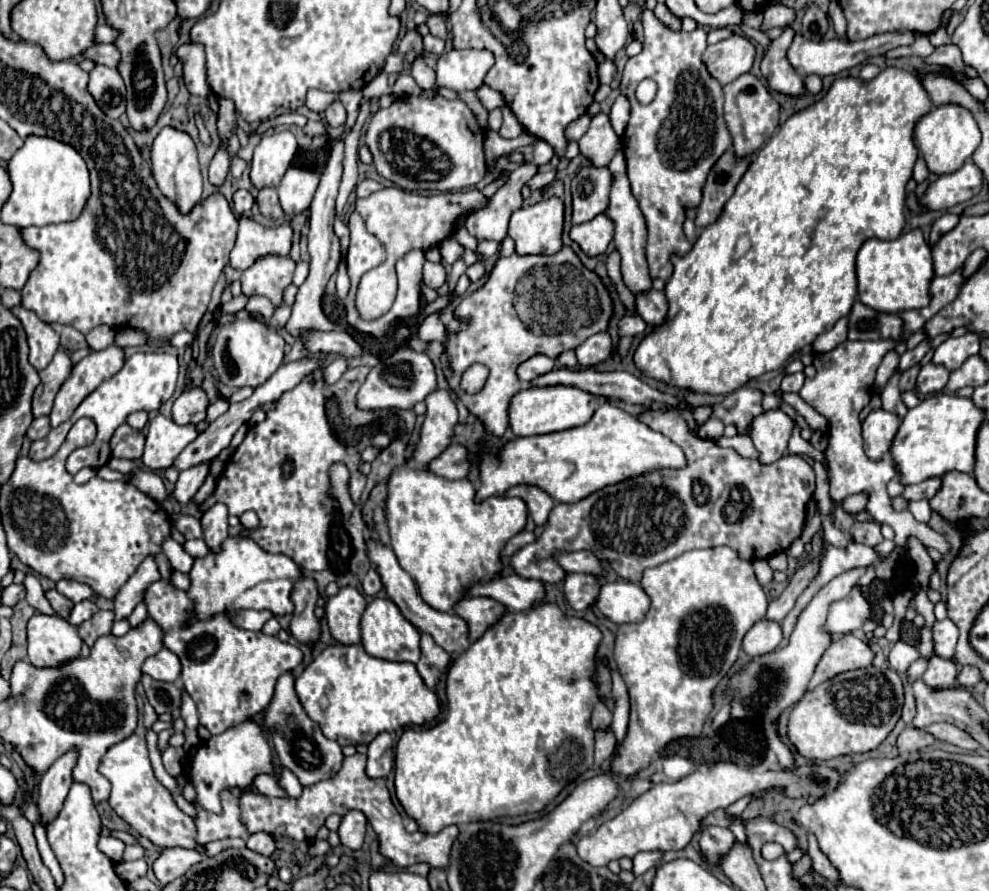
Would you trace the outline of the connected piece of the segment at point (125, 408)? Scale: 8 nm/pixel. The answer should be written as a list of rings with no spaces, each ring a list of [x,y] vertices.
[[[137,352],[137,354],[133,354],[131,358],[125,360],[123,368],[113,378],[103,382],[95,392],[91,392],[79,404],[79,408],[73,412],[73,416],[67,422],[63,422],[57,428],[53,428],[45,438],[35,440],[31,444],[29,458],[31,460],[45,460],[45,458],[53,456],[59,450],[61,442],[63,442],[63,434],[67,434],[67,430],[73,426],[73,422],[83,418],[83,416],[87,416],[87,418],[91,418],[95,422],[97,436],[95,436],[95,440],[89,446],[78,448],[69,455],[66,461],[66,470],[70,474],[77,474],[85,466],[99,470],[111,458],[109,440],[111,440],[115,428],[119,428],[131,412],[137,412],[137,410],[145,410],[145,412],[159,410],[159,406],[165,404],[173,396],[175,382],[177,382],[177,356],[173,356],[169,352]]]

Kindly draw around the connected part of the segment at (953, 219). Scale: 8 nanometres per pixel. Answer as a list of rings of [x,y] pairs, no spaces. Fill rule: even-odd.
[[[943,214],[939,220],[935,220],[935,224],[931,228],[931,236],[929,236],[929,246],[933,248],[943,234],[947,234],[949,230],[953,230],[957,226],[957,222],[959,222],[959,216],[955,216],[955,214]]]

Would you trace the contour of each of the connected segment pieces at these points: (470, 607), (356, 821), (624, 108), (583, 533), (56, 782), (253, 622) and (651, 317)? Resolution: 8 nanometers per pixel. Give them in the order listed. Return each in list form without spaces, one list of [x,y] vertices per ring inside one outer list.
[[[467,596],[453,606],[453,612],[467,622],[469,640],[475,642],[483,636],[485,628],[489,628],[489,624],[493,624],[493,620],[497,620],[497,616],[505,612],[505,608],[497,600],[489,600],[483,596]]]
[[[353,810],[353,812],[345,814],[341,820],[341,826],[337,830],[341,844],[349,850],[359,850],[363,844],[363,838],[365,838],[365,826],[367,826],[367,820],[365,820],[363,812]]]
[[[619,96],[619,98],[615,100],[609,116],[611,116],[611,124],[613,124],[615,132],[617,132],[619,136],[623,136],[625,126],[627,126],[627,122],[629,122],[629,102],[627,102],[625,96]]]
[[[645,410],[639,414],[639,420],[643,420],[649,428],[659,430],[661,434],[669,436],[677,446],[681,446],[689,460],[687,468],[659,472],[661,480],[657,480],[657,472],[649,476],[629,478],[621,484],[613,484],[599,492],[593,492],[591,496],[583,498],[577,504],[555,504],[549,514],[549,522],[543,534],[533,544],[527,544],[525,548],[517,550],[511,556],[509,566],[517,576],[539,580],[539,582],[549,582],[549,584],[559,582],[557,570],[541,570],[541,562],[551,560],[551,554],[557,552],[557,548],[561,548],[563,552],[589,550],[599,560],[609,562],[609,566],[621,578],[639,584],[645,568],[669,562],[687,550],[729,546],[743,560],[759,560],[759,558],[769,558],[781,550],[787,550],[791,542],[801,536],[805,528],[807,502],[811,500],[813,490],[815,490],[814,469],[803,456],[787,454],[775,464],[763,466],[757,460],[741,458],[729,448],[719,448],[711,440],[697,438],[687,428],[687,422],[683,420],[681,412]]]
[[[67,752],[59,760],[55,760],[53,766],[41,776],[37,808],[39,808],[43,824],[49,824],[51,820],[55,820],[59,810],[63,808],[65,796],[73,784],[71,770],[73,770],[75,762],[77,762],[77,754]]]
[[[241,610],[241,612],[235,612],[233,622],[247,630],[261,630],[269,618],[273,618],[273,614],[269,610],[259,610],[259,612],[257,610]]]
[[[651,288],[647,292],[635,294],[635,308],[649,326],[657,326],[665,322],[667,304],[665,304],[665,294],[659,290]]]

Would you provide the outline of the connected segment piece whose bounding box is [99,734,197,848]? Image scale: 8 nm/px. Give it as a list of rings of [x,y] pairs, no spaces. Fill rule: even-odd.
[[[133,734],[133,736],[125,738],[123,742],[111,746],[107,750],[107,754],[101,758],[99,772],[113,786],[111,796],[109,796],[111,808],[125,822],[129,822],[139,836],[149,838],[153,844],[157,844],[161,848],[173,848],[173,846],[197,848],[197,842],[193,840],[193,836],[195,836],[193,820],[177,808],[169,790],[153,776],[147,742],[143,738]]]

